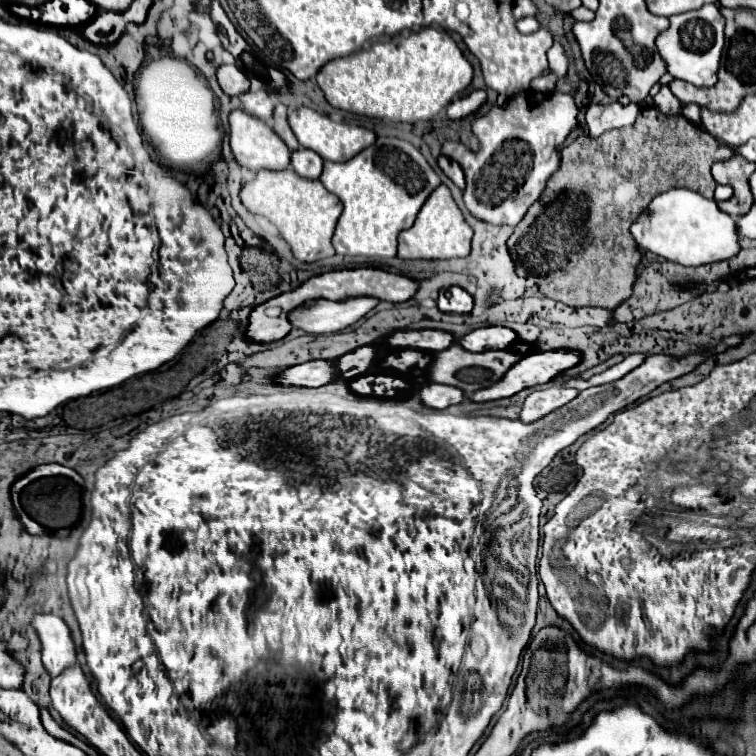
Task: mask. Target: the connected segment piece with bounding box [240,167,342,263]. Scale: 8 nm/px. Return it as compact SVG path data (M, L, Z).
M290 167L284 171L260 170L254 181L242 187L240 199L250 213L268 217L278 227L296 259L310 263L334 255L332 233L342 215L342 201L320 181L304 179Z

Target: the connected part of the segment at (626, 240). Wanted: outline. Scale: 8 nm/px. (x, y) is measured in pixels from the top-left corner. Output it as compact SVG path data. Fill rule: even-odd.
M652 105L642 107L636 123L630 127L612 129L600 137L580 135L574 143L562 149L560 169L550 177L542 197L528 209L522 223L516 225L514 235L508 239L516 273L520 277L534 277L538 289L546 297L568 307L614 309L618 301L630 297L636 265L640 263L640 251L630 237L630 221L638 217L638 211L642 211L654 195L672 187L686 187L714 199L716 181L710 175L710 167L728 157L734 157L734 151L728 145L722 145L686 117L664 115ZM570 197L576 203L568 203Z

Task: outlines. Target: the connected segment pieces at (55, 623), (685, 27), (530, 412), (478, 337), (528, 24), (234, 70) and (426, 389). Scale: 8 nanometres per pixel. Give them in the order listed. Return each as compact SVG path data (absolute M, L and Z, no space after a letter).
M36 615L34 629L42 641L42 663L52 677L76 663L76 649L68 625L56 615Z
M704 5L696 11L674 15L670 17L670 29L658 37L656 45L672 77L698 87L712 87L718 81L718 67L724 47L724 17L716 5Z
M550 387L550 389L534 391L524 401L520 419L524 423L534 423L534 421L546 417L548 413L560 409L562 405L570 403L574 397L578 397L578 393L580 393L578 389L566 389L566 387Z
M482 327L458 339L458 345L462 345L466 351L480 353L490 349L508 349L514 341L516 333L506 327Z
M522 17L522 19L518 19L516 27L520 33L534 33L540 29L540 23L536 17Z
M222 65L218 69L218 85L226 95L242 95L250 87L248 73L236 65Z
M430 383L420 389L420 399L427 407L443 410L449 406L458 405L458 401L461 403L464 400L464 393L450 385Z

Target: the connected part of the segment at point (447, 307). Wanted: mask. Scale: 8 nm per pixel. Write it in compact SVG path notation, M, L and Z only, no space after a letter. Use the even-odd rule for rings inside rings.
M460 287L446 289L438 299L438 309L444 313L470 313L474 299Z

